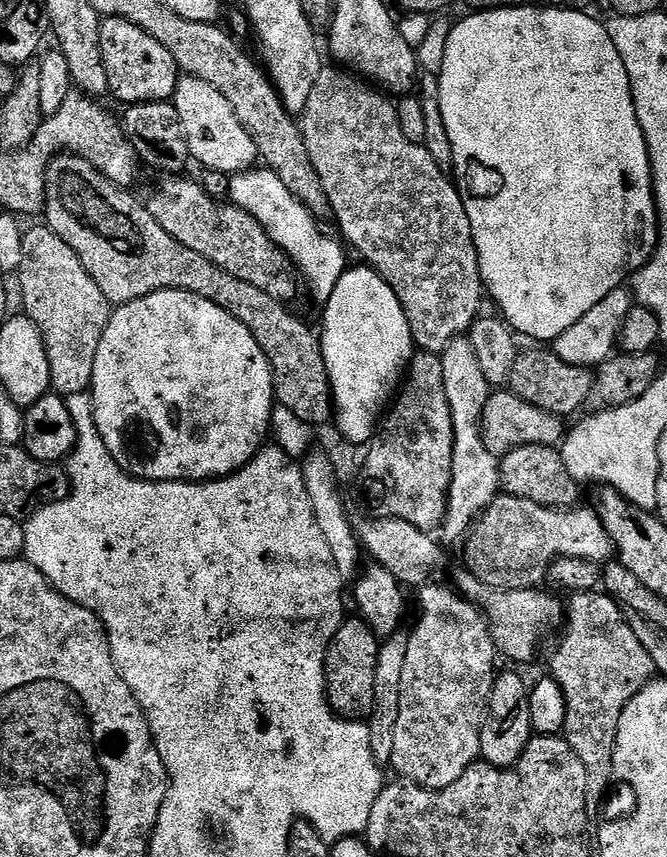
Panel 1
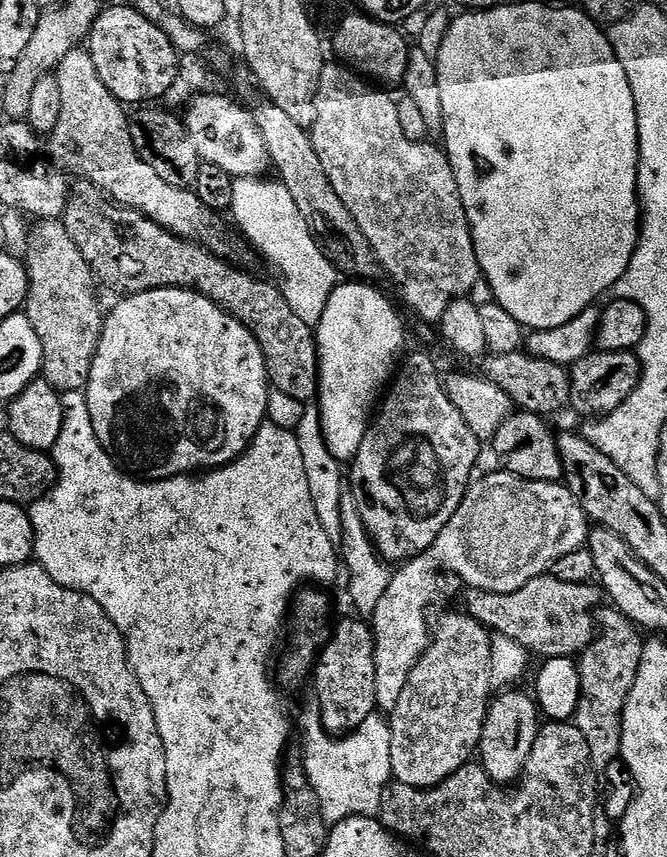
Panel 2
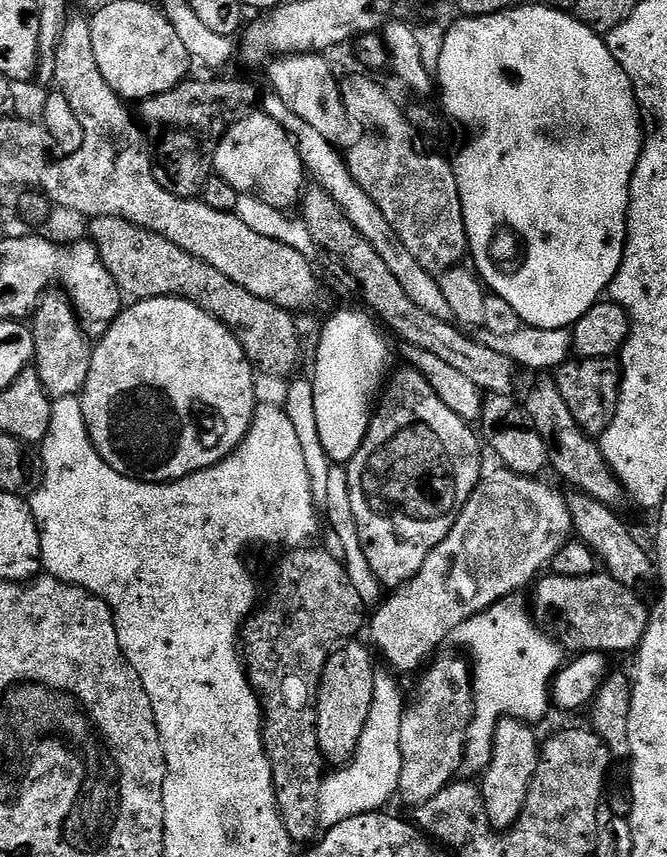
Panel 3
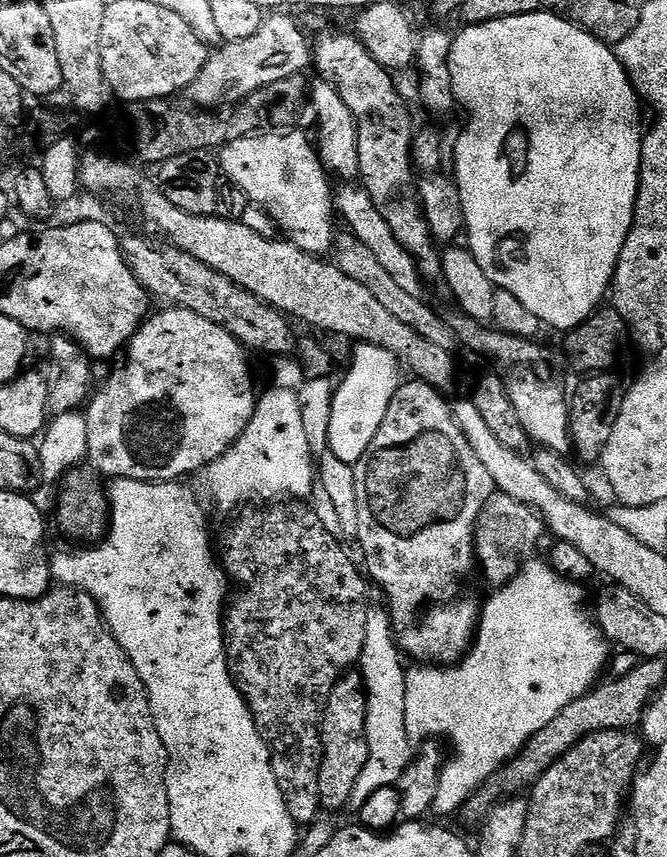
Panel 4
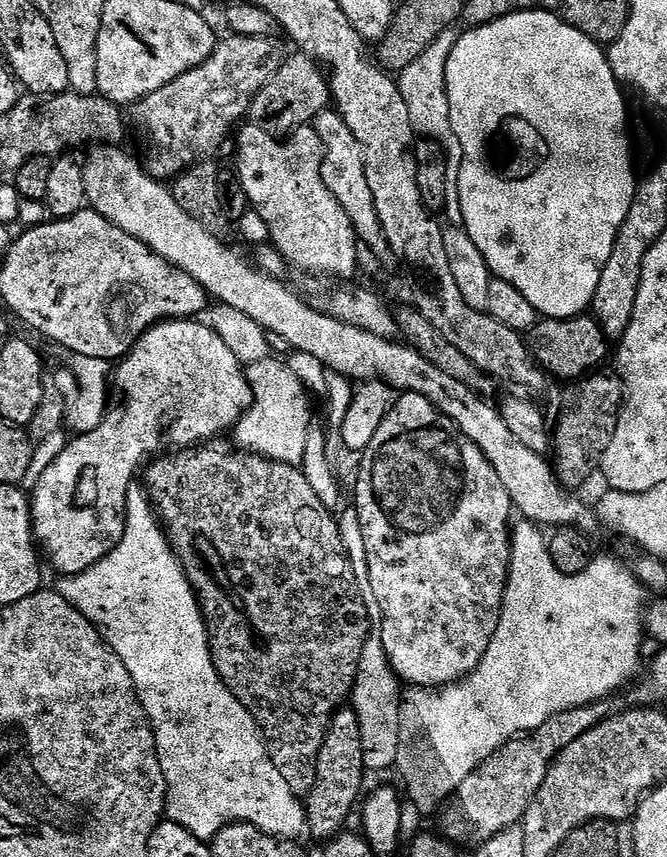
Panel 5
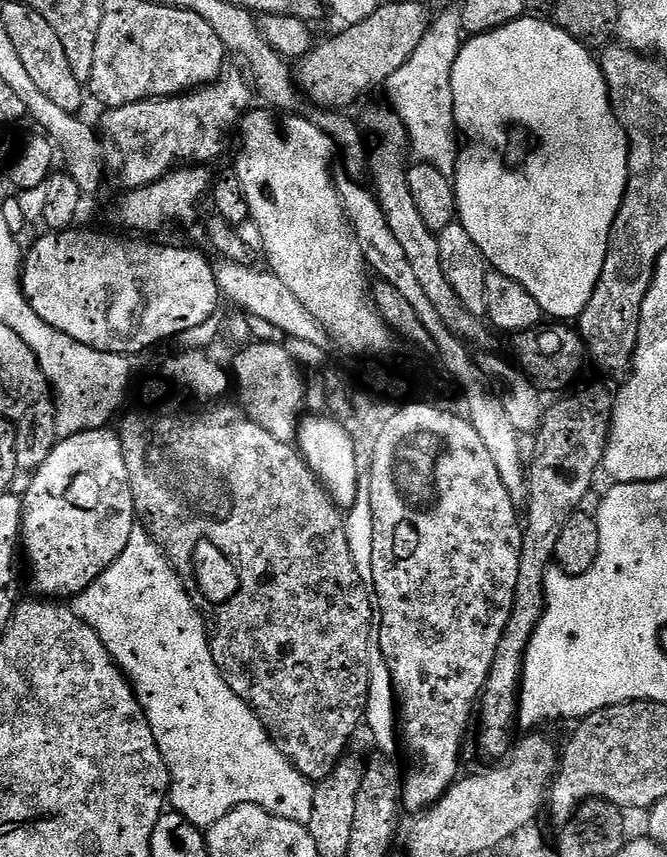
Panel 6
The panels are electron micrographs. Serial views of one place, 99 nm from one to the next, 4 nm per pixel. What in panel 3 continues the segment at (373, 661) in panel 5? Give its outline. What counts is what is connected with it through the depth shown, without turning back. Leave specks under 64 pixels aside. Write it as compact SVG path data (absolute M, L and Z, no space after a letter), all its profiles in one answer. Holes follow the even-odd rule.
M377 671L374 678L374 702L366 730L358 742L358 750L347 764L329 771L320 782L320 828L327 830L355 816L381 811L391 796L400 790L402 774L402 718L406 711L406 696L397 677L391 671Z

